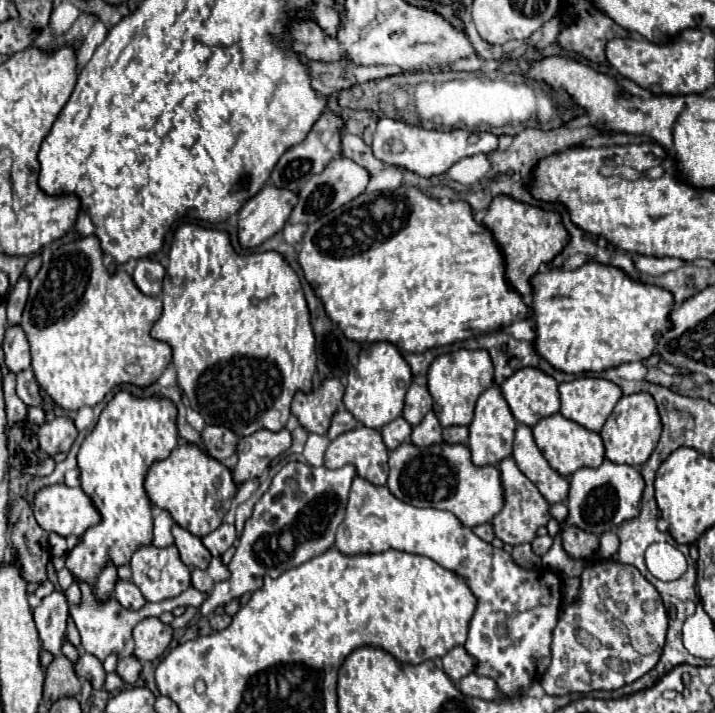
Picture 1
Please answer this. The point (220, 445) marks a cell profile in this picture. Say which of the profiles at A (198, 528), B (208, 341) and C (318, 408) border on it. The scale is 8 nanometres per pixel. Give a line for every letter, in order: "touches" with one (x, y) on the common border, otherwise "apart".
A: touches (210, 456)
B: touches (225, 427)
C: apart

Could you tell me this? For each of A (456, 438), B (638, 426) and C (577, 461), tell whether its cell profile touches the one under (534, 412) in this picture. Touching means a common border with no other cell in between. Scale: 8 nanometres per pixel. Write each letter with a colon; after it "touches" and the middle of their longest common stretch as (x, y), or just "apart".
A: apart
B: apart
C: touches (546, 416)

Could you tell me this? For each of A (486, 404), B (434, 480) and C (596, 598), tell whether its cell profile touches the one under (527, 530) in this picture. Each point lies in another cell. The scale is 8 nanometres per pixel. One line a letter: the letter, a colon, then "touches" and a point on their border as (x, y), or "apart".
A: touches (503, 458)
B: touches (502, 492)
C: apart

